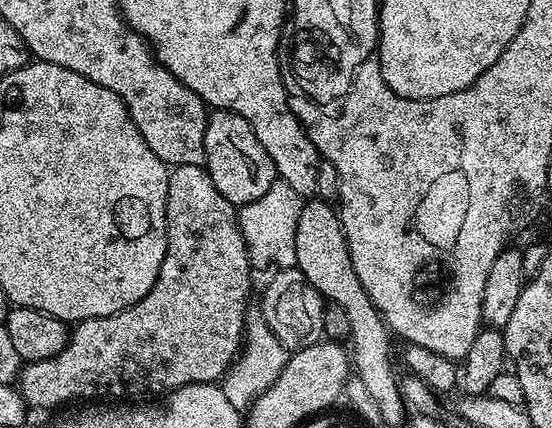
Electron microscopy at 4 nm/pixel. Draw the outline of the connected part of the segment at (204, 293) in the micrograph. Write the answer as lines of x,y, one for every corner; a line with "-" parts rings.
178,164
170,171
169,181
167,182
165,233
167,234
167,250
163,258
163,266
159,266
159,278
155,278
155,286
151,286
151,290
147,290
147,294
143,294
143,298
139,298
139,302
135,302
135,306
131,306
119,314
80,321
70,331
67,346
63,346
63,350
59,350
59,354
34,364
26,363
22,367
19,375
19,391
30,409
57,408
60,404
71,403
72,400
97,402
100,401
97,400
100,396
145,396
141,398
157,398
162,394
171,393
175,389
182,388
188,384
211,384
220,381
228,368
233,365
234,360
237,359
243,347
245,318
251,308
251,305
249,305
249,274
251,275
251,267
248,248
240,230
238,209
231,202
227,202
227,198
223,198
223,194
219,194
219,190
215,190
215,182
211,182
209,173
205,171
202,165
183,166

